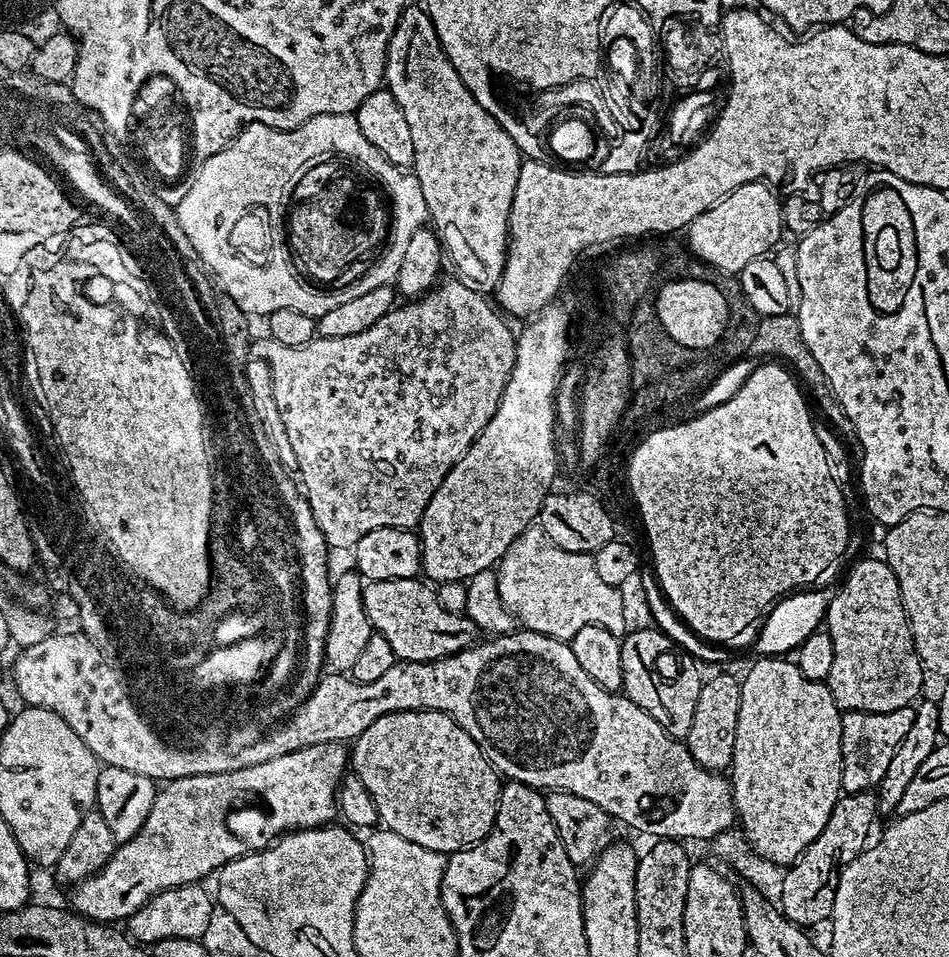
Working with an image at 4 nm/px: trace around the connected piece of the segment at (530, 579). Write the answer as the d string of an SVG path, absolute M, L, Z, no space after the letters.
M539 526L527 528L521 536L506 550L500 559L496 572L498 594L502 597L509 613L517 612L525 629L541 632L553 636L555 640L570 642L582 626L602 626L610 630L610 634L618 637L625 635L629 627L628 620L624 617L624 600L620 588L606 586L602 578L598 578L598 570L594 570L594 562L587 552L571 552L554 546L546 538L546 534Z

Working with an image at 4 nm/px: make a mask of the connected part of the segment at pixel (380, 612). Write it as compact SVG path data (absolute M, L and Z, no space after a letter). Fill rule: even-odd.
M417 578L373 580L364 584L364 613L374 632L390 644L396 660L426 662L453 656L478 640L478 629L467 614L450 614L438 602L436 588Z

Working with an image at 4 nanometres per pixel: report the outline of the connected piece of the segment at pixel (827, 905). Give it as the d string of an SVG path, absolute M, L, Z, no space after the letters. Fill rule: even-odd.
M875 791L841 795L830 818L826 818L822 834L818 834L818 838L814 838L814 842L802 850L794 863L784 868L782 898L778 903L784 917L805 930L811 929L811 924L820 924L823 920L825 923L831 917L838 878L847 864L854 862L854 858L858 858L869 847L868 835L872 832L876 816L878 817L878 801Z

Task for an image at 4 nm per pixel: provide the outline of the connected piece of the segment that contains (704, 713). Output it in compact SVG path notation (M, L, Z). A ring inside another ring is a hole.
M720 672L701 683L698 706L694 706L694 722L690 722L686 737L690 754L698 767L721 774L731 769L734 738L738 730L738 706L742 706L742 690L737 677L732 677L728 672Z

